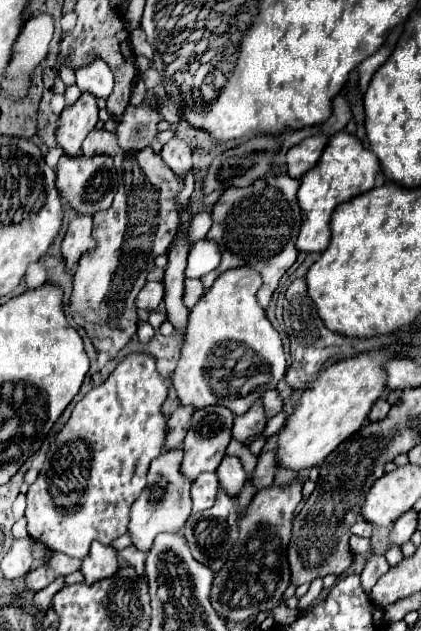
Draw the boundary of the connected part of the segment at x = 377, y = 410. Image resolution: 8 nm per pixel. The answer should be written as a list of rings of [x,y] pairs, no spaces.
[[[377,399],[375,403],[373,403],[373,407],[371,407],[371,411],[369,411],[369,421],[379,421],[379,419],[383,419],[387,413],[389,413],[389,403],[385,401],[385,399]]]

